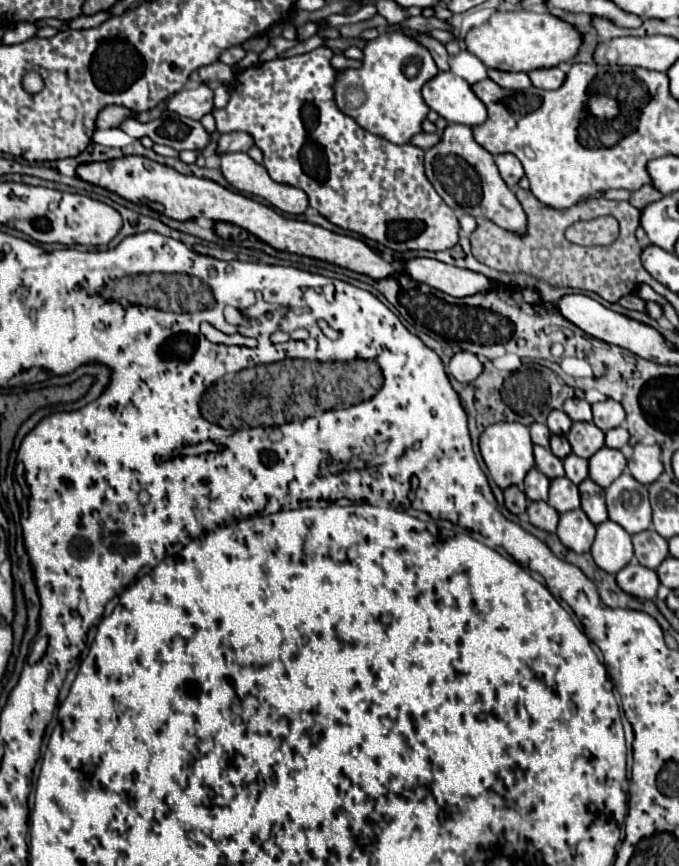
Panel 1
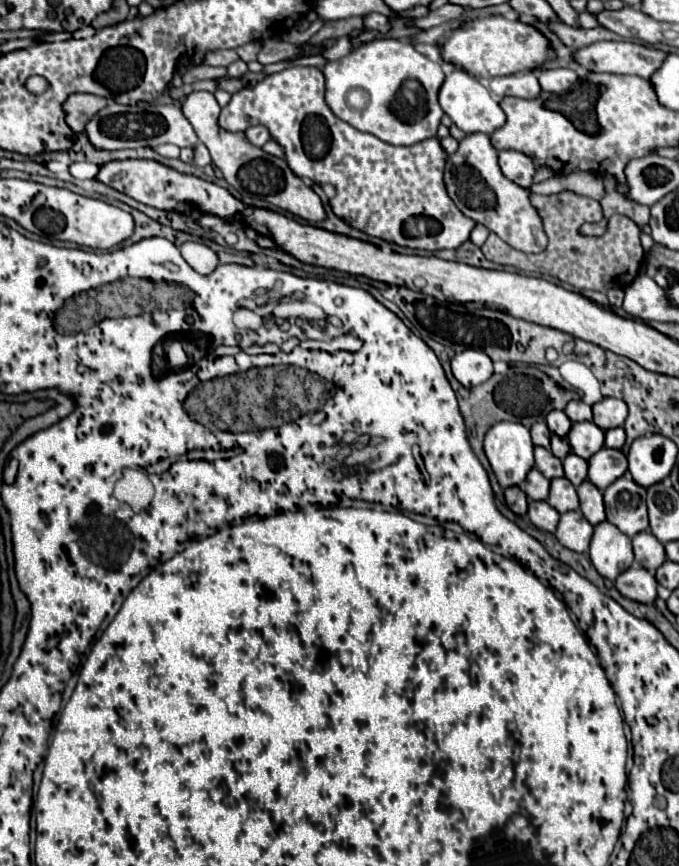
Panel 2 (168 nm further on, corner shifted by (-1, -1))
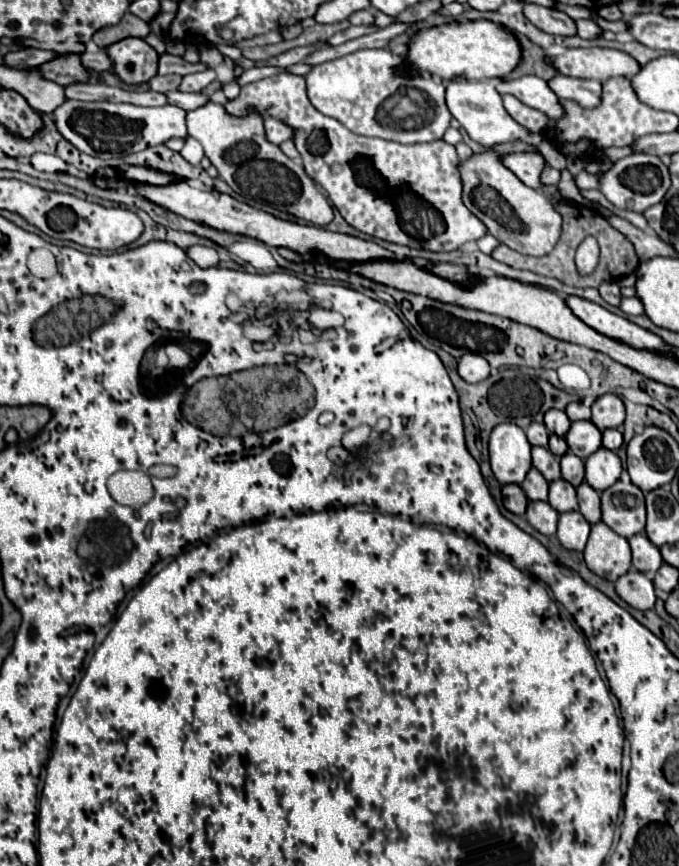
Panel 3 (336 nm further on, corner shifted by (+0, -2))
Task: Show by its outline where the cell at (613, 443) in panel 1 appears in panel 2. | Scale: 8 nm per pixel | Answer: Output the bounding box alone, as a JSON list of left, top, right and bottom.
[606,428,624,448]

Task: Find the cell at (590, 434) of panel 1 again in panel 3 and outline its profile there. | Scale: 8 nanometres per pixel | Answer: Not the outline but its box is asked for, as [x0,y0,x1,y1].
[565,421,601,459]

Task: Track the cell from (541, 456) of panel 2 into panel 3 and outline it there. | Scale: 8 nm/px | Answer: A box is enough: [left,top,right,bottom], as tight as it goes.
[533,447,561,481]

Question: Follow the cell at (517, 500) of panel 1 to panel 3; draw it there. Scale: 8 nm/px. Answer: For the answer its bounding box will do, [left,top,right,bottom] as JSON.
[503,485,529,515]

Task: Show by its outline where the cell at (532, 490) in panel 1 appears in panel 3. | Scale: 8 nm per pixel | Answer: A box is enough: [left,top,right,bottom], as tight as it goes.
[521,467,549,501]

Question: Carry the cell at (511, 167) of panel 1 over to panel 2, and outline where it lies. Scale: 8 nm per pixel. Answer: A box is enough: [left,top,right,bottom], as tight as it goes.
[500,150,536,188]

